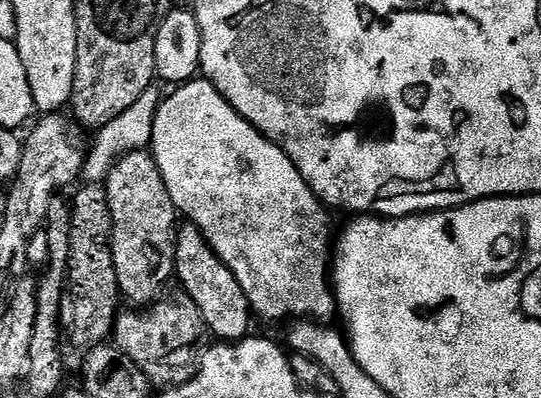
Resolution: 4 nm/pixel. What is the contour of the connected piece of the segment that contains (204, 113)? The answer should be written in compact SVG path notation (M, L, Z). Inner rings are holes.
M195 79L185 82L173 90L174 94L167 96L154 112L154 126L152 139L148 149L154 155L154 162L164 179L164 187L172 199L174 208L189 224L193 225L205 241L207 247L213 251L232 271L236 283L240 283L240 291L248 299L255 318L263 317L266 321L286 321L291 319L313 319L319 323L325 322L326 317L335 316L336 302L331 278L328 276L328 266L332 261L332 233L330 237L330 221L326 218L327 206L319 201L318 196L308 187L308 183L300 175L300 171L288 159L288 155L279 145L270 142L263 133L259 133L254 126L249 125L243 117L231 107L220 95L220 91L213 83L205 79Z

